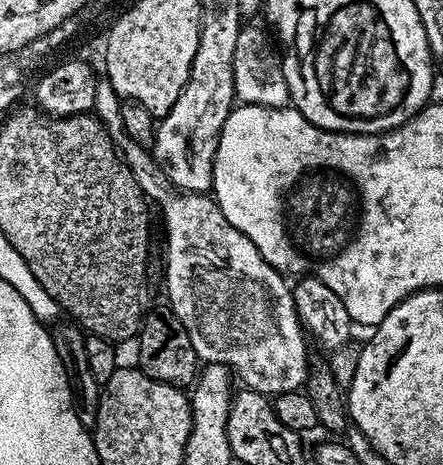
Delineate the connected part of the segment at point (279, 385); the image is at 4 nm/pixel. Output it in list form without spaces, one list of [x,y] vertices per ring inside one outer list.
[[[108,80],[98,81],[95,88],[95,100],[93,101],[93,110],[95,116],[100,122],[105,125],[105,130],[112,136],[113,141],[119,151],[120,157],[124,158],[127,168],[131,172],[131,176],[135,176],[135,184],[139,184],[139,188],[144,192],[146,199],[152,200],[155,204],[157,201],[158,206],[161,208],[163,222],[165,224],[165,234],[167,236],[167,256],[165,258],[165,284],[167,286],[167,299],[168,305],[171,307],[174,315],[187,332],[193,349],[197,354],[200,361],[204,363],[219,363],[221,366],[226,366],[235,373],[236,379],[246,389],[255,390],[266,396],[276,396],[283,392],[302,389],[308,381],[309,367],[307,368],[307,338],[301,321],[298,320],[297,309],[294,306],[294,296],[290,283],[287,284],[288,279],[278,273],[273,266],[267,264],[262,258],[262,254],[255,244],[252,244],[249,237],[245,236],[233,224],[228,223],[227,218],[219,208],[216,199],[209,194],[186,194],[184,190],[178,190],[173,186],[167,176],[163,176],[163,172],[159,168],[159,164],[153,159],[152,153],[146,147],[141,146],[131,138],[124,130],[123,115],[121,113],[121,106],[123,99],[115,92],[115,88],[111,88]]]

